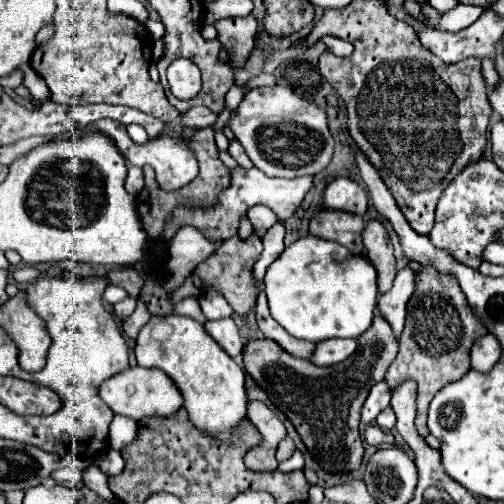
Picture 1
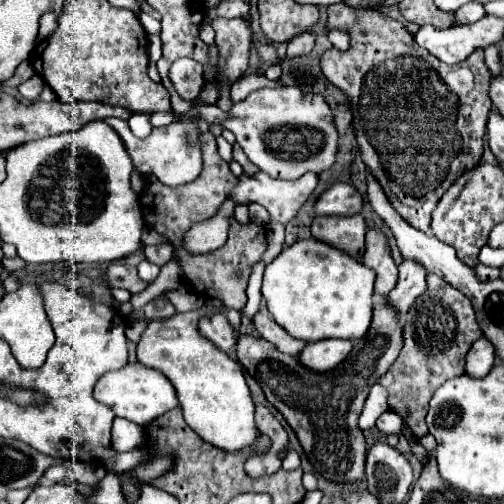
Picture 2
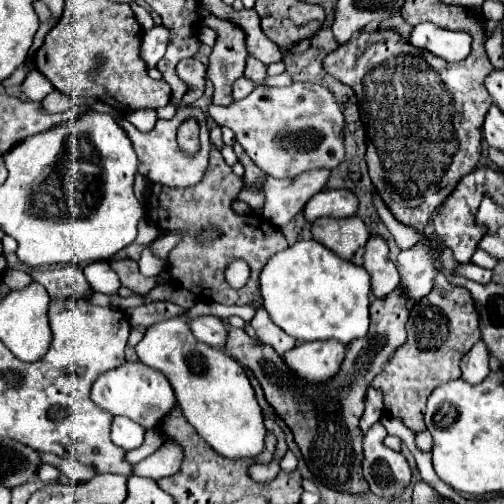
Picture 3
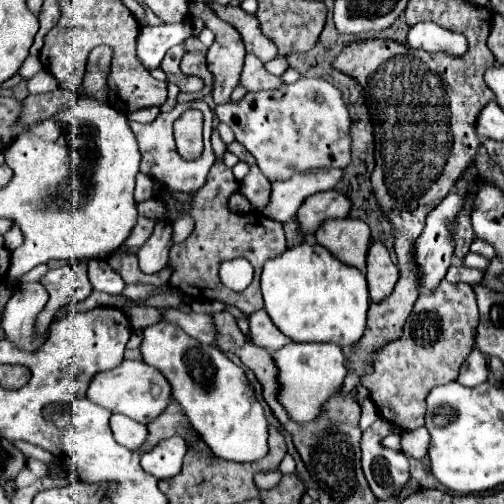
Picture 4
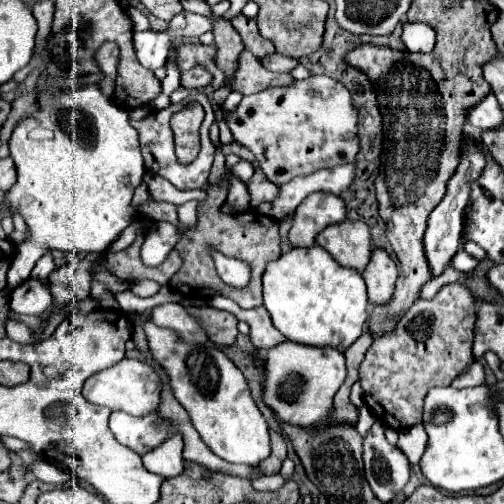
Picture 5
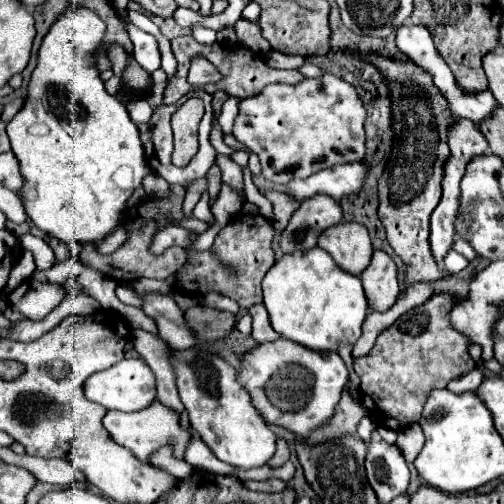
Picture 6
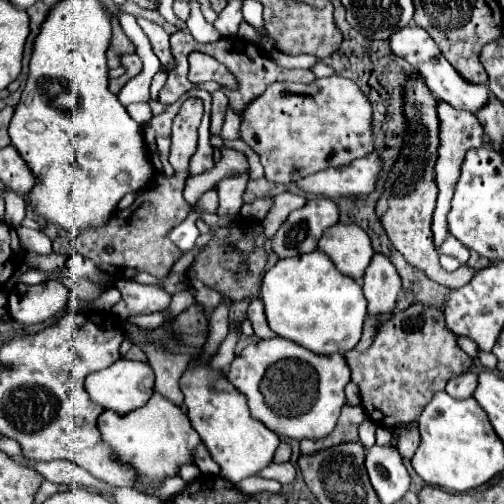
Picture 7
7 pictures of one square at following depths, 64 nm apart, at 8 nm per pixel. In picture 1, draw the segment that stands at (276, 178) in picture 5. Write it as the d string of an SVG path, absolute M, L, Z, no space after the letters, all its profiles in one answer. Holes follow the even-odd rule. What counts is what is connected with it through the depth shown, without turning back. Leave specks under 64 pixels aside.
M260 86L250 90L234 110L230 128L254 166L268 176L314 176L330 164L334 154L328 114L286 86ZM196 106L196 108L190 108L184 116L182 116L182 124L184 126L198 126L198 128L206 128L206 126L212 126L214 122L218 120L218 114L214 114L212 110L208 108L202 108L202 106Z

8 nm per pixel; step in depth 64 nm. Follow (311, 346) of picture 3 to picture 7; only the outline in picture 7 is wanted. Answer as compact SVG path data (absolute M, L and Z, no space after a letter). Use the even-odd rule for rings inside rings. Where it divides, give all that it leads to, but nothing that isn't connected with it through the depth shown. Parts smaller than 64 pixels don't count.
M274 336L248 344L230 364L226 378L248 398L250 414L280 438L322 440L332 434L346 404L344 388L350 382L350 368L342 354L320 356L292 340Z

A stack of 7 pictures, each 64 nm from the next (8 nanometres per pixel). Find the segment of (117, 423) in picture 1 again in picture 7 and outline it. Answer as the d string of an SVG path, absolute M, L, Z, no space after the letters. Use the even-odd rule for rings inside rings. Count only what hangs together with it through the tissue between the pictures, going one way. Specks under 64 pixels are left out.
M152 392L150 400L128 414L104 410L98 418L102 442L112 448L112 454L136 470L136 484L142 488L158 488L166 478L178 476L184 464L194 464L194 450L200 446L198 432L190 426L188 416L160 392Z

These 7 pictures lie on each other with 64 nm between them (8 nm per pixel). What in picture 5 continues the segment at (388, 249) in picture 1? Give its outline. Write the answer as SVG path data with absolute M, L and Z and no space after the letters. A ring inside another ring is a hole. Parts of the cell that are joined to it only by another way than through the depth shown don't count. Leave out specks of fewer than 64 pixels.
M376 248L372 252L370 264L362 272L368 288L368 300L376 306L386 306L394 294L394 282L398 278L398 268L386 250Z

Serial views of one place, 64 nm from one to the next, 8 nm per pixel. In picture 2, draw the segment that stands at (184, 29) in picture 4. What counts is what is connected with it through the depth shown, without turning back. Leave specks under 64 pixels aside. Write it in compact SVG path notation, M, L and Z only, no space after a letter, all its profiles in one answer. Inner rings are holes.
M150 34L150 38L148 38L148 60L150 60L150 64L156 64L160 58L162 58L160 34Z

